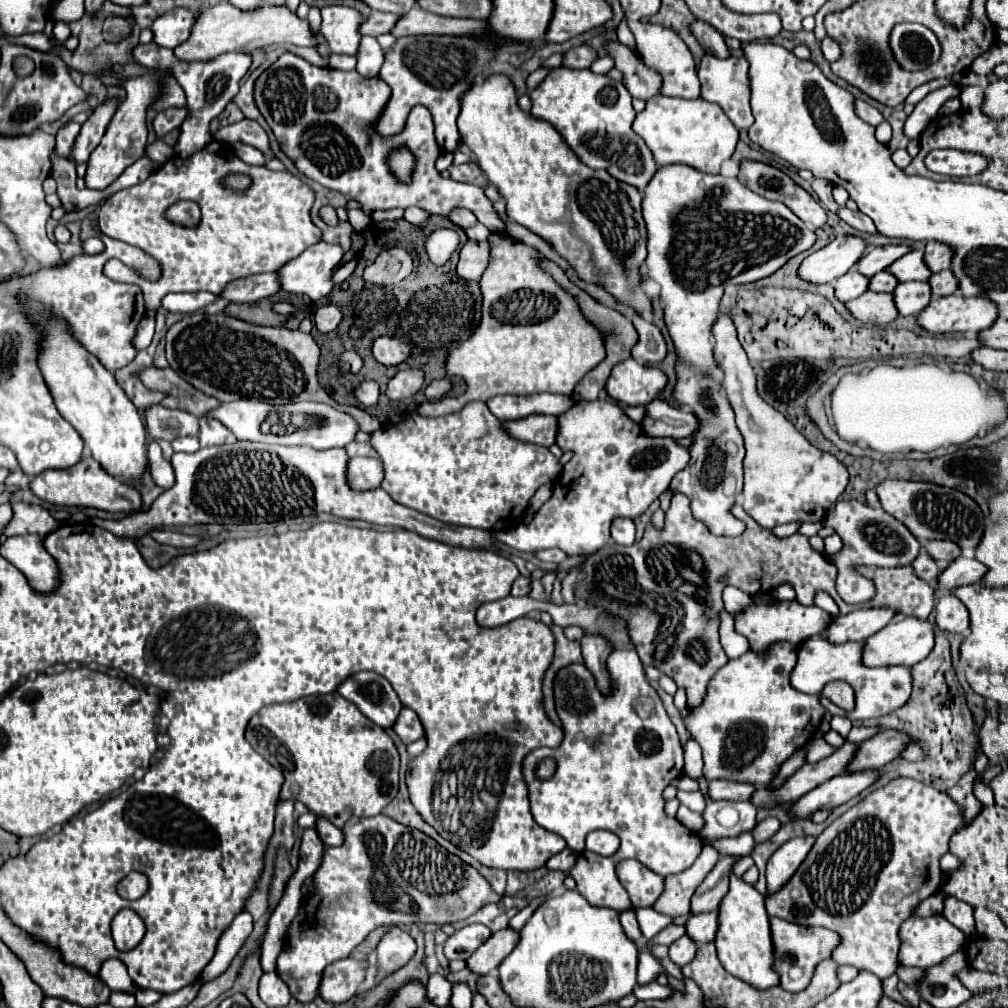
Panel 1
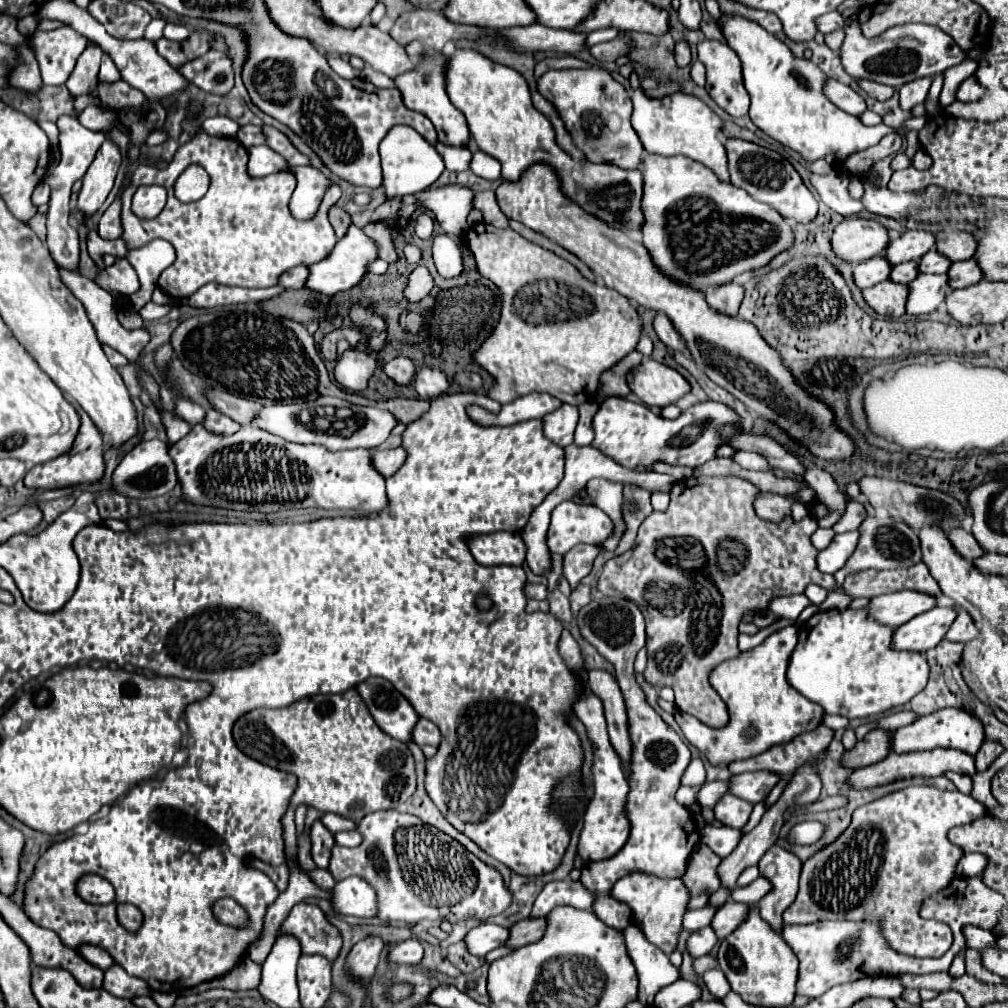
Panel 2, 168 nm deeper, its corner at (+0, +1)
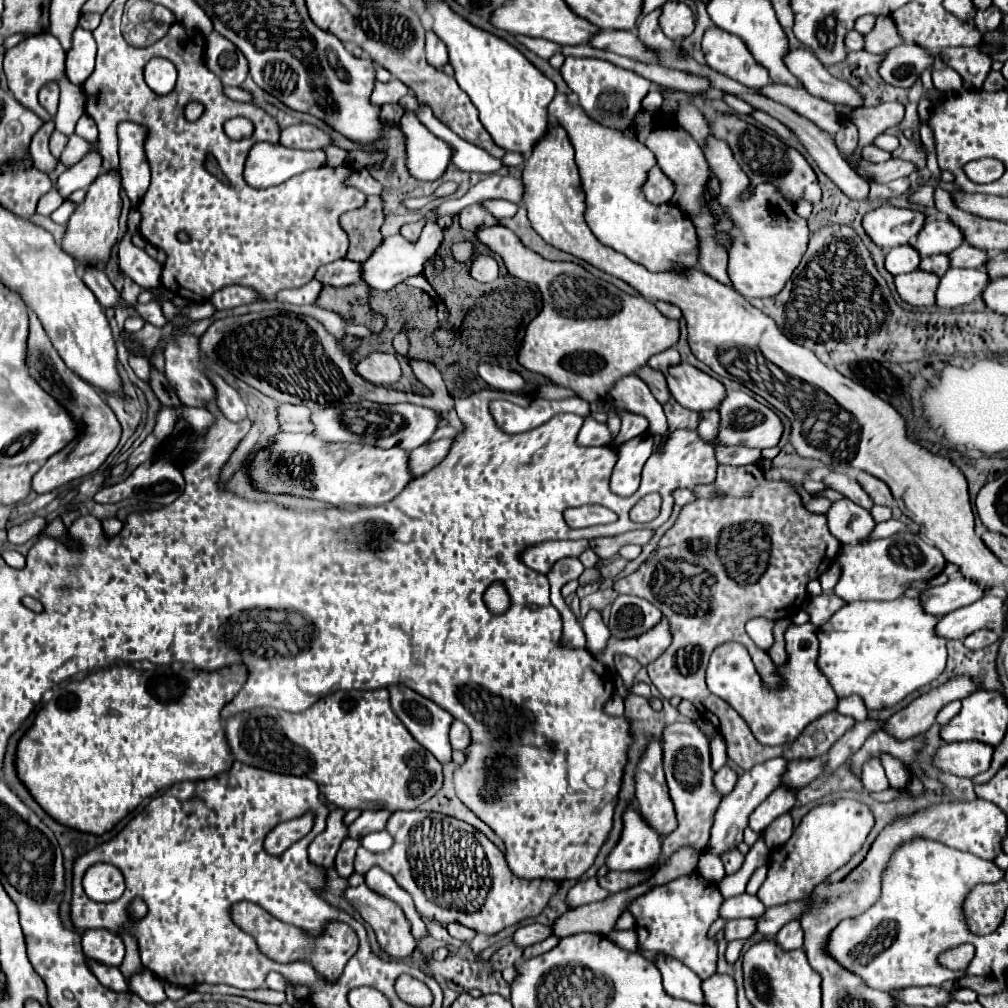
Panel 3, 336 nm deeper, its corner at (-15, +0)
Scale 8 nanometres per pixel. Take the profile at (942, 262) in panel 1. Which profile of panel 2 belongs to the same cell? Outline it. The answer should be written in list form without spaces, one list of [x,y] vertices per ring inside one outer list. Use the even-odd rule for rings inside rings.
[[[937,232],[935,248],[951,262],[959,262],[969,260],[973,256],[977,242],[969,232]]]

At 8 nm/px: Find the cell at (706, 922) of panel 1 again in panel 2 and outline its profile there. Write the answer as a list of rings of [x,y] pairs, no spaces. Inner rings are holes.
[[[729,898],[723,906],[719,906],[711,920],[711,926],[713,926],[713,932],[717,934],[717,938],[723,940],[727,934],[731,934],[745,920],[747,910],[749,910],[747,904],[733,902],[733,898]]]

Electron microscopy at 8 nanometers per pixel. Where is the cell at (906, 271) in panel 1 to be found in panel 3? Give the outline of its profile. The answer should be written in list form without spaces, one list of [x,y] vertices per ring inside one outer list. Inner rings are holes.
[[[962,243],[950,253],[950,259],[952,267],[984,267],[988,261],[988,253],[972,247],[970,243]]]

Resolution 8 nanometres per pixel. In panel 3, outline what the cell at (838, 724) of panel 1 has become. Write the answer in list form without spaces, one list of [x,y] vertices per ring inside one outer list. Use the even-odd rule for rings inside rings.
[[[868,759],[862,767],[862,785],[868,793],[878,793],[878,791],[886,791],[890,787],[884,767],[878,759]]]

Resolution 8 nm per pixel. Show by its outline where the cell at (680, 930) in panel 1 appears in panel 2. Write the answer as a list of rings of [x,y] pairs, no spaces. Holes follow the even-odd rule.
[[[705,906],[705,908],[699,908],[699,910],[687,912],[685,918],[683,918],[683,930],[695,932],[695,930],[699,930],[699,928],[703,928],[703,926],[709,926],[715,910],[717,910],[717,908],[713,908],[713,906]]]

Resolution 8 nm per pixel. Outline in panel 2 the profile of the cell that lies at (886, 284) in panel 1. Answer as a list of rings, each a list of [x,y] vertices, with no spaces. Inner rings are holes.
[[[905,262],[905,264],[893,266],[893,270],[889,274],[889,278],[893,282],[903,282],[903,284],[909,284],[915,276],[917,276],[917,262]]]

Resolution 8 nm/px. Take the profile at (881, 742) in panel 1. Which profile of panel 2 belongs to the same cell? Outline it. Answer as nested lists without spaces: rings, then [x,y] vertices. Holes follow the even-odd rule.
[[[939,710],[935,714],[921,716],[909,726],[895,730],[891,734],[891,752],[905,754],[905,752],[921,752],[921,750],[933,750],[933,748],[953,748],[975,756],[981,746],[979,742],[983,744],[983,726],[973,714],[965,710]]]

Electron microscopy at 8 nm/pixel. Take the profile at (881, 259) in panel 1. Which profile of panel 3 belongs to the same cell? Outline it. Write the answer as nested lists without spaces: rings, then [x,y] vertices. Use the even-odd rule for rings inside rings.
[[[933,208],[927,217],[924,229],[912,241],[912,247],[918,249],[922,257],[936,253],[952,253],[960,243],[964,243],[964,235],[960,227],[956,227],[947,214]]]

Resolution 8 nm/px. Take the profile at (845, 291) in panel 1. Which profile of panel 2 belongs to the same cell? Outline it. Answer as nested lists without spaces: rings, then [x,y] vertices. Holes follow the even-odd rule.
[[[873,256],[861,264],[857,264],[853,268],[853,278],[855,278],[855,286],[859,290],[865,290],[867,286],[875,286],[881,280],[887,280],[891,272],[891,266],[885,262],[885,258],[881,256]]]

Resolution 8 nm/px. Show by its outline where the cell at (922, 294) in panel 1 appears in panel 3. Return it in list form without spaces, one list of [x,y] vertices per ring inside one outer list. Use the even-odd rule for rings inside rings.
[[[948,269],[948,273],[940,281],[936,305],[946,309],[968,305],[978,295],[982,295],[988,281],[990,279],[986,269]]]

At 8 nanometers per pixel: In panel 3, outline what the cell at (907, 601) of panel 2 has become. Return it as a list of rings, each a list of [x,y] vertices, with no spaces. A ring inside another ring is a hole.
[[[956,573],[948,583],[926,589],[920,599],[928,613],[946,615],[978,601],[984,593],[986,591],[978,583],[972,583],[970,579],[964,579],[962,575]]]

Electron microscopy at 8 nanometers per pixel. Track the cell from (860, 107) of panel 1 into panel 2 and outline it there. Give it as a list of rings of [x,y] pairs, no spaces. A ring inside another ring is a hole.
[[[829,80],[827,86],[825,86],[825,96],[835,104],[839,106],[841,110],[845,110],[847,114],[853,114],[853,116],[861,116],[865,110],[867,110],[867,104],[865,100],[855,92],[851,90],[849,86],[837,82],[837,80]]]

